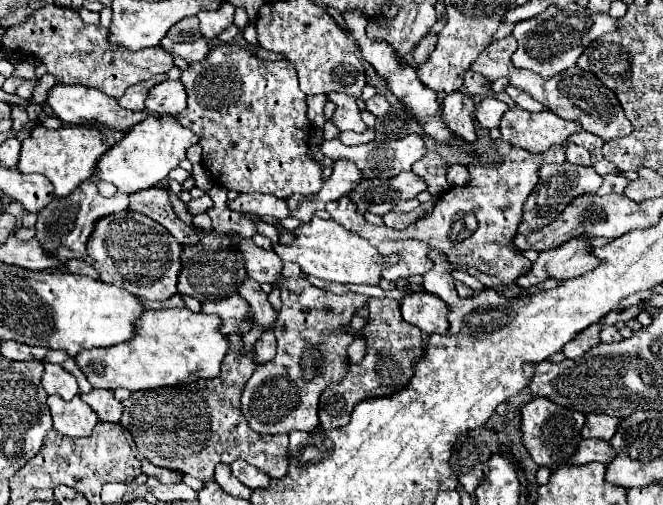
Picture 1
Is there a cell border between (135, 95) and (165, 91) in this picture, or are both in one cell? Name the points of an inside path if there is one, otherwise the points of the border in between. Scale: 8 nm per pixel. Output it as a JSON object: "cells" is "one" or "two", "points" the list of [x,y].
{"cells":"two","points":[[145,107],[145,101],[148,97],[148,92],[154,86],[156,86],[156,84],[159,84],[160,82],[163,82],[166,79]]}

